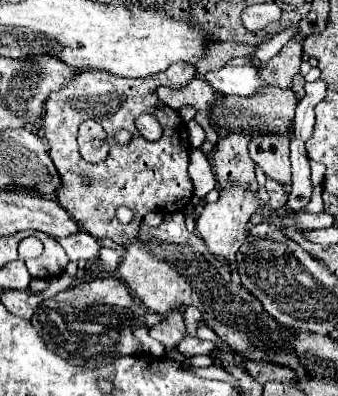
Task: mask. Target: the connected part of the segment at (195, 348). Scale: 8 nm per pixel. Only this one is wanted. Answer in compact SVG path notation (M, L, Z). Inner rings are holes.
M185 336L185 340L179 344L177 350L181 350L181 354L185 358L189 358L189 356L195 356L195 354L211 354L215 348L217 348L215 342L199 340L195 336Z

